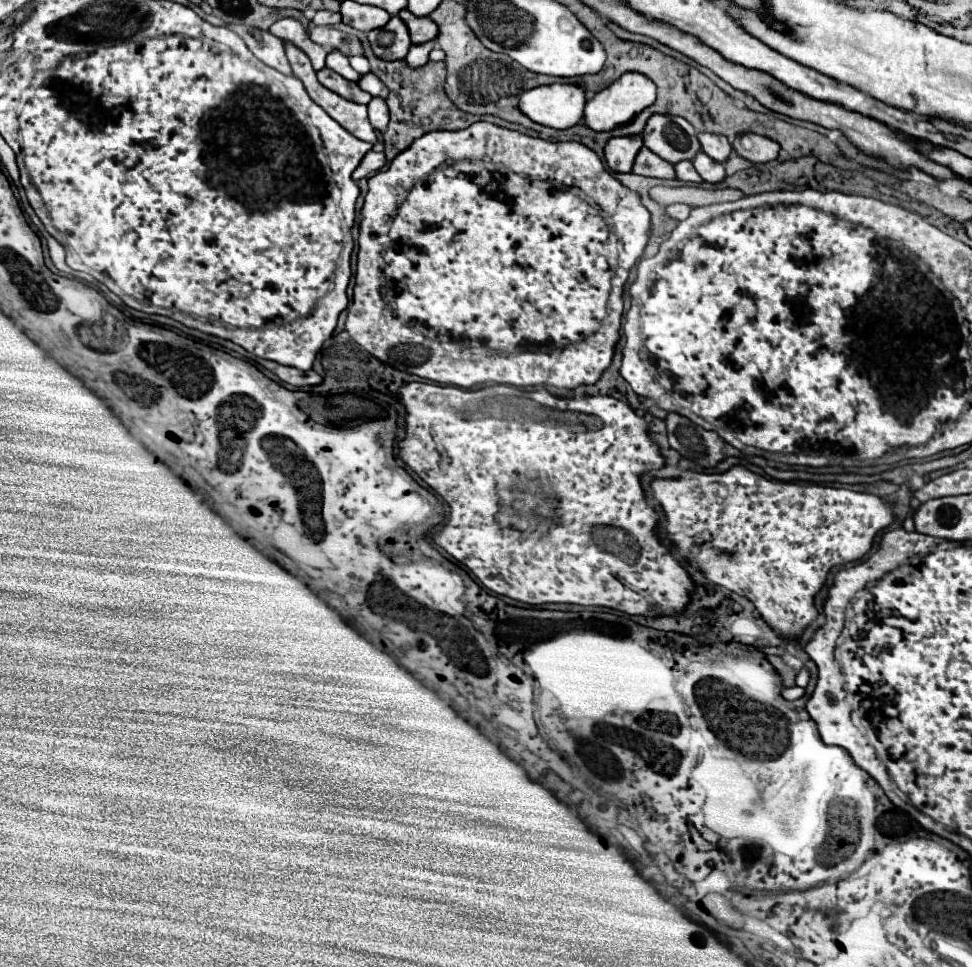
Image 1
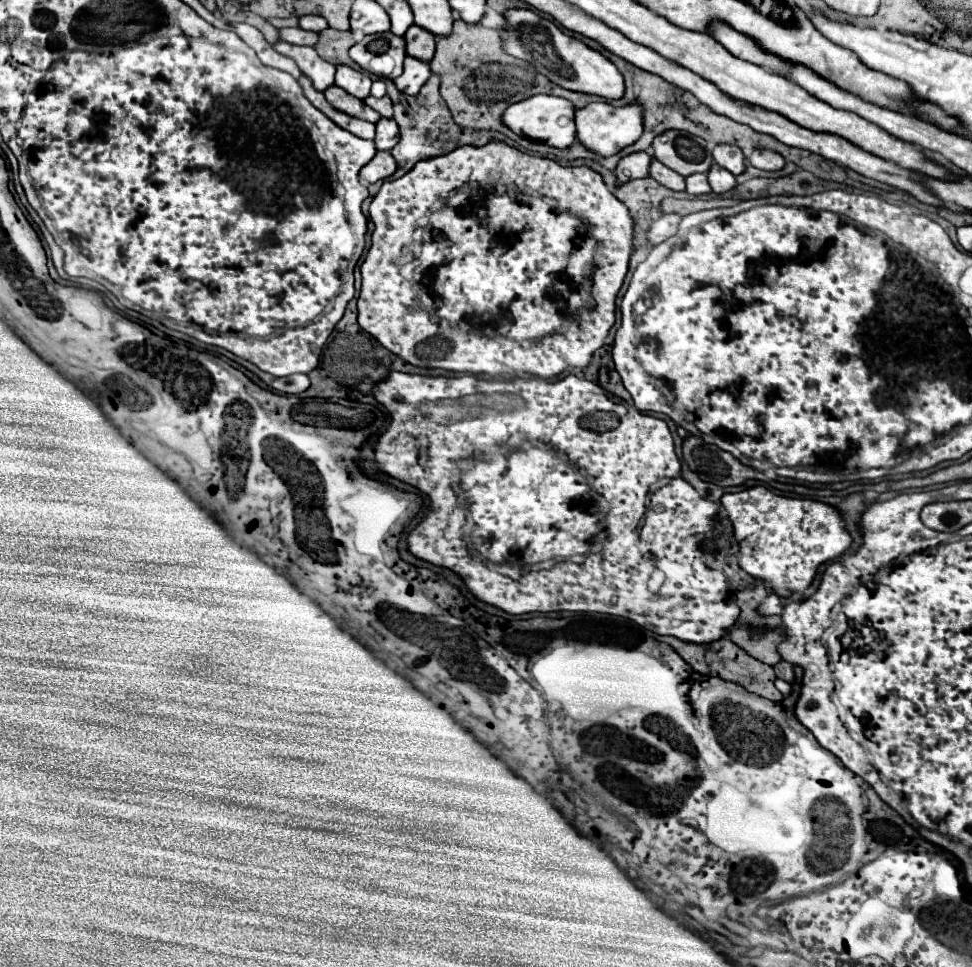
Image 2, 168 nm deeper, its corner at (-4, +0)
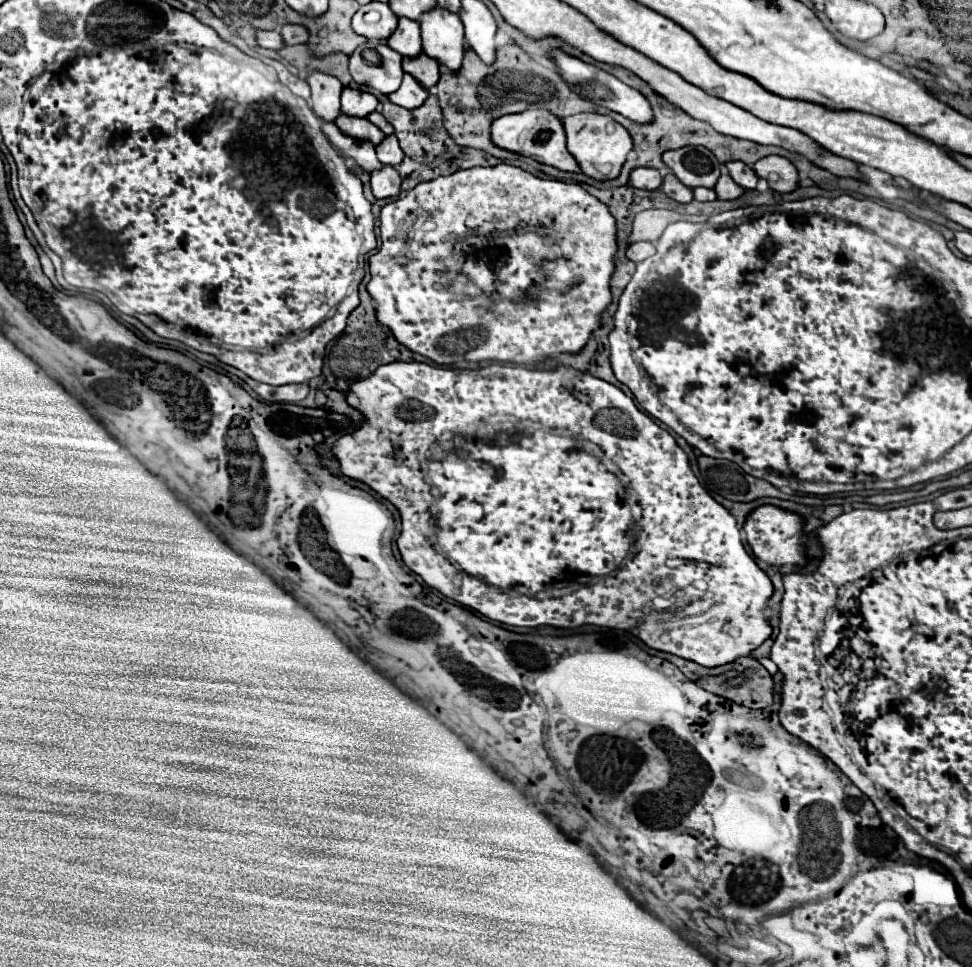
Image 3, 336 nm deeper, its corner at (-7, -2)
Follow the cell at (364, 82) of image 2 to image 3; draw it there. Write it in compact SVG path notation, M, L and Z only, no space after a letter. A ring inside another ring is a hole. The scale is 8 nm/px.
M352 87L342 89L342 113L350 113L356 117L366 117L378 105L378 99L368 91L358 91Z

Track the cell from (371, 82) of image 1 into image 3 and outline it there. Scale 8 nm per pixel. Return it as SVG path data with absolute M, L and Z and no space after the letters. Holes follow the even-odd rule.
M372 111L370 113L370 117L368 117L374 125L378 125L382 131L384 131L384 135L392 135L394 133L394 127L384 119L384 115L382 113L378 113L378 111Z

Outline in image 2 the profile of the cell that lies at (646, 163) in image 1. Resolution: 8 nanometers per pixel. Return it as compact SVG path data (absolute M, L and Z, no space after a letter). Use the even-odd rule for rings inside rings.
M657 159L651 161L651 177L655 181L659 181L663 187L673 189L673 191L685 191L685 177L681 177L679 173L671 171L669 167L665 167L663 163L659 163Z

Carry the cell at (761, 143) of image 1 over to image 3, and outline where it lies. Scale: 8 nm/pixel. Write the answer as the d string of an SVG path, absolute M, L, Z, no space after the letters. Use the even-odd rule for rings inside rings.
M778 155L762 157L762 159L758 159L754 163L752 169L756 171L758 177L762 177L762 179L768 181L770 189L774 189L778 193L788 193L788 191L794 191L796 189L798 171L784 157L778 157Z

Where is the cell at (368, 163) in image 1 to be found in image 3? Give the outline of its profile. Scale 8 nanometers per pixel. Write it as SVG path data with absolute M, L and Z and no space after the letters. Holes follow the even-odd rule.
M382 165L382 169L376 169L370 173L372 177L372 193L376 199L386 199L394 197L400 193L400 183L402 177L392 165Z

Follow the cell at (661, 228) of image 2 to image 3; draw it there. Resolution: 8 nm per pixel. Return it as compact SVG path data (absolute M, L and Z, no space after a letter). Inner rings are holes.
M638 241L638 243L632 243L628 247L628 253L626 255L630 255L632 261L638 263L638 261L644 261L646 257L650 257L654 253L656 253L656 245L652 241Z

